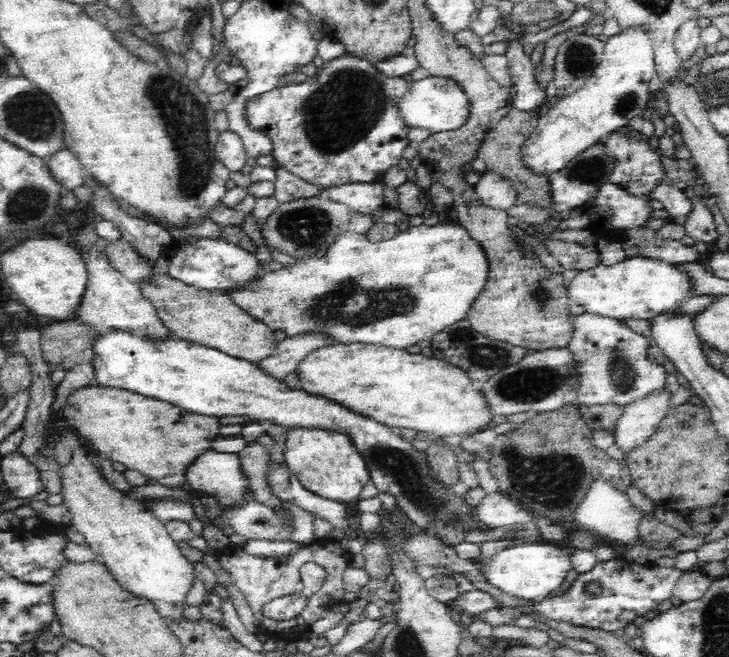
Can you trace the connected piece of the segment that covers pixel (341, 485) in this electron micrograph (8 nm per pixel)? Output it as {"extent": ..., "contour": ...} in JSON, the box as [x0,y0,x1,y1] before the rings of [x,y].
{"extent":[283,428,370,503],"contour":[[[289,428],[286,441],[283,443],[285,464],[290,467],[292,474],[310,490],[324,498],[337,500],[343,503],[359,499],[362,488],[370,482],[370,470],[367,460],[356,449],[355,442],[346,432],[325,430],[324,428]]]}

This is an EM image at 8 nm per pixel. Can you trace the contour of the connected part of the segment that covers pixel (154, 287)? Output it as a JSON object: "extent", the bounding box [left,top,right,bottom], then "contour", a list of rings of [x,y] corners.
{"extent":[136,272,278,363],"contour":[[[166,272],[150,273],[136,283],[142,296],[147,298],[155,308],[156,316],[161,324],[173,336],[188,339],[200,345],[216,347],[226,354],[248,359],[253,363],[268,356],[278,344],[278,341],[274,339],[274,331],[248,316],[224,291],[197,289],[195,286],[176,280]]]}

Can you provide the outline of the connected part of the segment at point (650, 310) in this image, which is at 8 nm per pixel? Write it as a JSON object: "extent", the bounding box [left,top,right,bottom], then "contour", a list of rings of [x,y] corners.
{"extent":[565,256,691,320],"contour":[[[639,256],[624,259],[611,266],[602,264],[596,268],[578,271],[570,284],[565,286],[565,296],[570,306],[578,310],[584,308],[584,313],[620,320],[649,320],[661,310],[682,303],[691,296],[690,291],[689,278],[674,264]]]}

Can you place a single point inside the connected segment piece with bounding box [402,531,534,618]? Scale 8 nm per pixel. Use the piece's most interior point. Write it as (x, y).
(427, 549)

